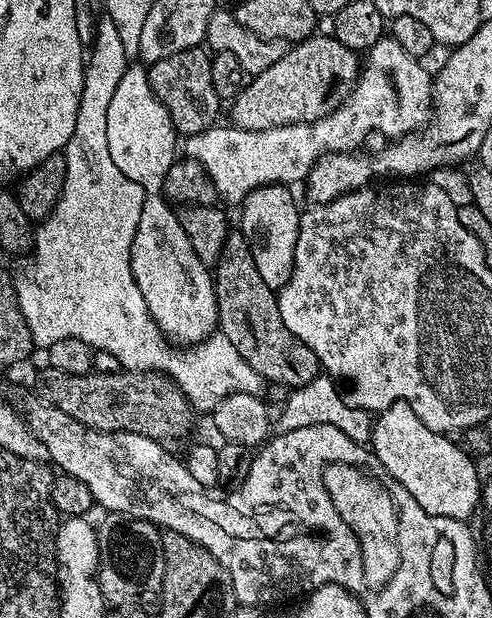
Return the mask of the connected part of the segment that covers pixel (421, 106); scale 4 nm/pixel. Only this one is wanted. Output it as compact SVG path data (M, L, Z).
M384 36L376 41L364 54L363 64L359 69L357 84L349 93L349 98L335 111L326 117L319 118L306 125L285 125L281 129L268 129L267 131L247 131L239 129L232 124L214 124L213 128L202 133L190 133L184 138L183 153L191 161L198 161L205 168L211 183L215 187L218 198L223 202L244 201L248 193L261 185L292 186L292 181L304 182L308 178L313 164L324 157L326 153L352 153L365 137L368 129L389 137L385 139L400 139L407 133L420 130L429 124L433 107L433 77L424 69L418 58L407 55L399 43L391 36Z

